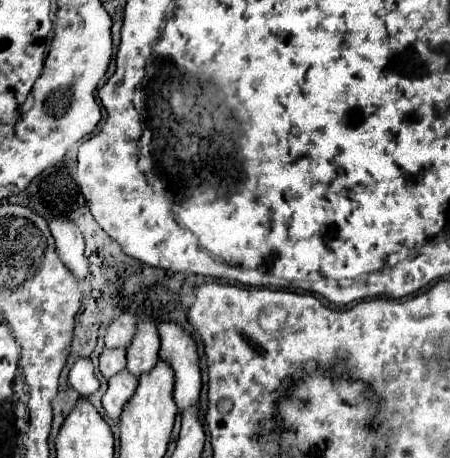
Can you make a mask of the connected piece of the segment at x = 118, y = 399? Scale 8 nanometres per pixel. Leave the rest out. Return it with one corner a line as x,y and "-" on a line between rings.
121,370
109,378
109,388
103,396
103,408
113,420
119,418
123,406
133,396
135,388
137,388
137,378
127,370

